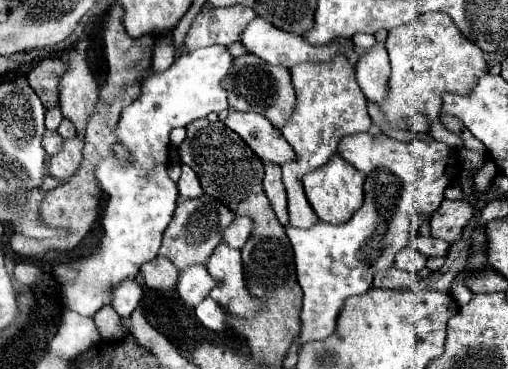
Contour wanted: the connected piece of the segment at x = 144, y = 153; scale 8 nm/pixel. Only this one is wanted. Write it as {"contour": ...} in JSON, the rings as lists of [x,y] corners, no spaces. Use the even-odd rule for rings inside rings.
{"contour":[[[223,45],[195,49],[189,55],[175,59],[167,71],[151,71],[143,79],[141,97],[123,109],[117,137],[119,143],[131,151],[133,161],[129,165],[119,165],[119,159],[111,157],[95,169],[95,177],[107,195],[101,217],[103,237],[95,257],[79,269],[79,279],[63,287],[63,299],[71,311],[93,317],[109,303],[111,287],[115,287],[115,283],[135,275],[143,263],[157,257],[163,231],[173,217],[179,195],[177,185],[167,175],[169,133],[173,127],[185,127],[195,119],[207,117],[211,111],[219,113],[229,109],[227,91],[221,81],[227,77],[231,65],[233,57]]]}

